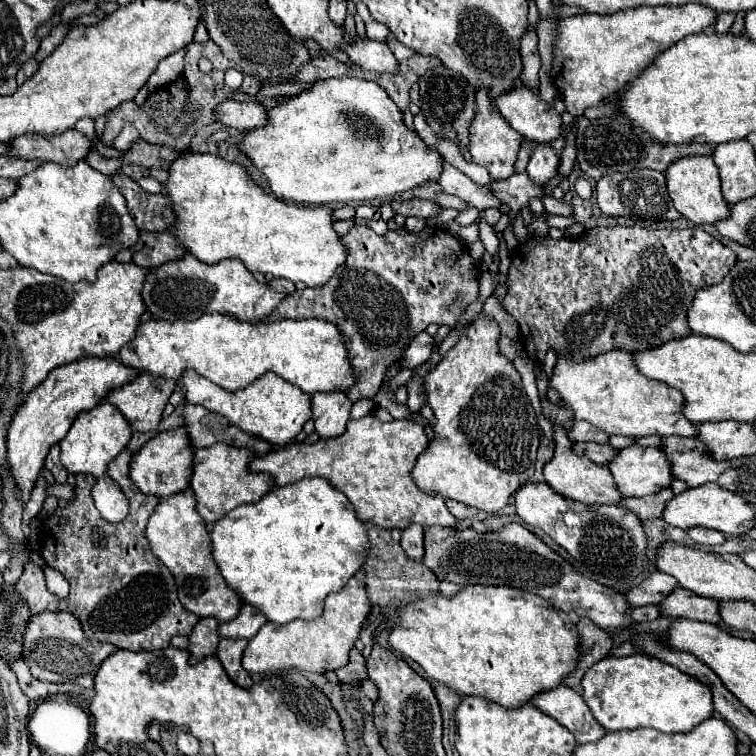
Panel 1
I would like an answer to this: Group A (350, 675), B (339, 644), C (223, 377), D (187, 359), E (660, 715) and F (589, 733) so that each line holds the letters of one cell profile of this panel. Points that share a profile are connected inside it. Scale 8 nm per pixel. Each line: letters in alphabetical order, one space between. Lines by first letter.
A
B
C D
E
F

